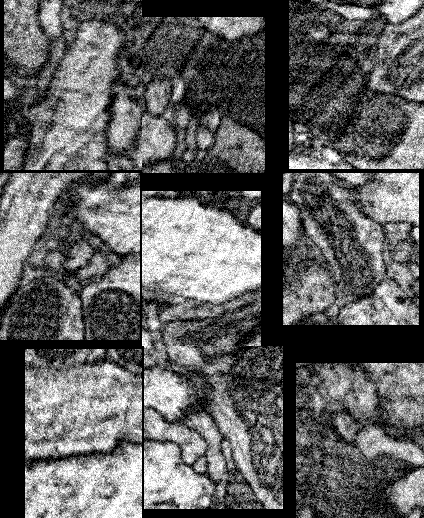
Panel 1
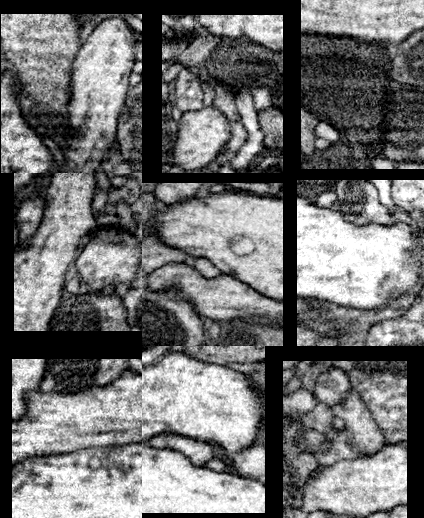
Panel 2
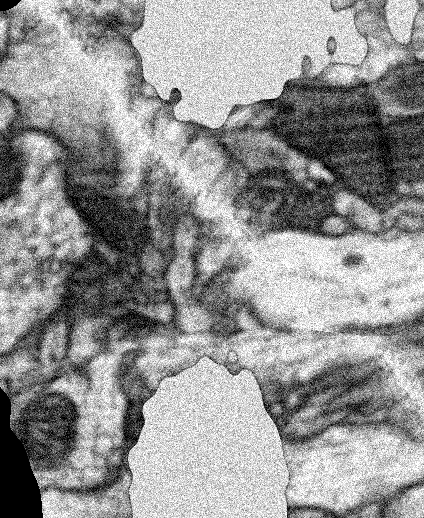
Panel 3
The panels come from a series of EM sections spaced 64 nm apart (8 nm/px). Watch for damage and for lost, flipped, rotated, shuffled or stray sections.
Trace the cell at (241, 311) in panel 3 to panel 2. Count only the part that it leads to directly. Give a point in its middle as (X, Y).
(204, 267)

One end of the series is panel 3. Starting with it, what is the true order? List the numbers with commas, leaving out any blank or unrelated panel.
3, 2, 1

